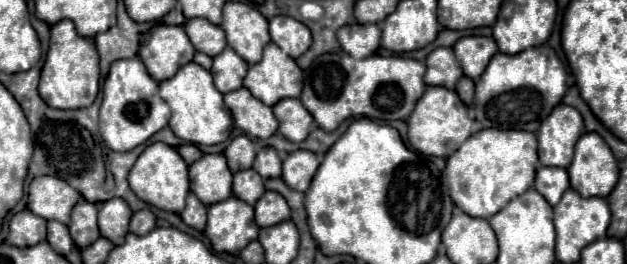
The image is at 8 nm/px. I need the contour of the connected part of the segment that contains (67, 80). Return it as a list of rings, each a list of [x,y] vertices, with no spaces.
[[[60,20],[52,26],[50,36],[50,48],[48,56],[42,68],[40,86],[38,92],[46,104],[52,108],[84,108],[90,106],[96,100],[100,88],[100,56],[96,52],[96,46],[90,38],[84,38],[76,32],[72,20]]]

